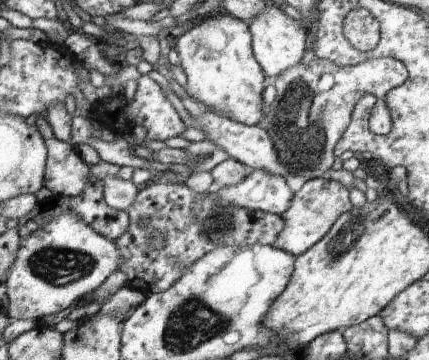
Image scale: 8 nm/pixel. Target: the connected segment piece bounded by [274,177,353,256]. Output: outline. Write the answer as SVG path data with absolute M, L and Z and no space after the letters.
M324 177L311 179L300 188L291 200L289 210L282 214L285 220L285 230L279 234L274 246L294 255L305 254L320 240L323 240L333 225L345 214L353 210L349 188L340 182Z

